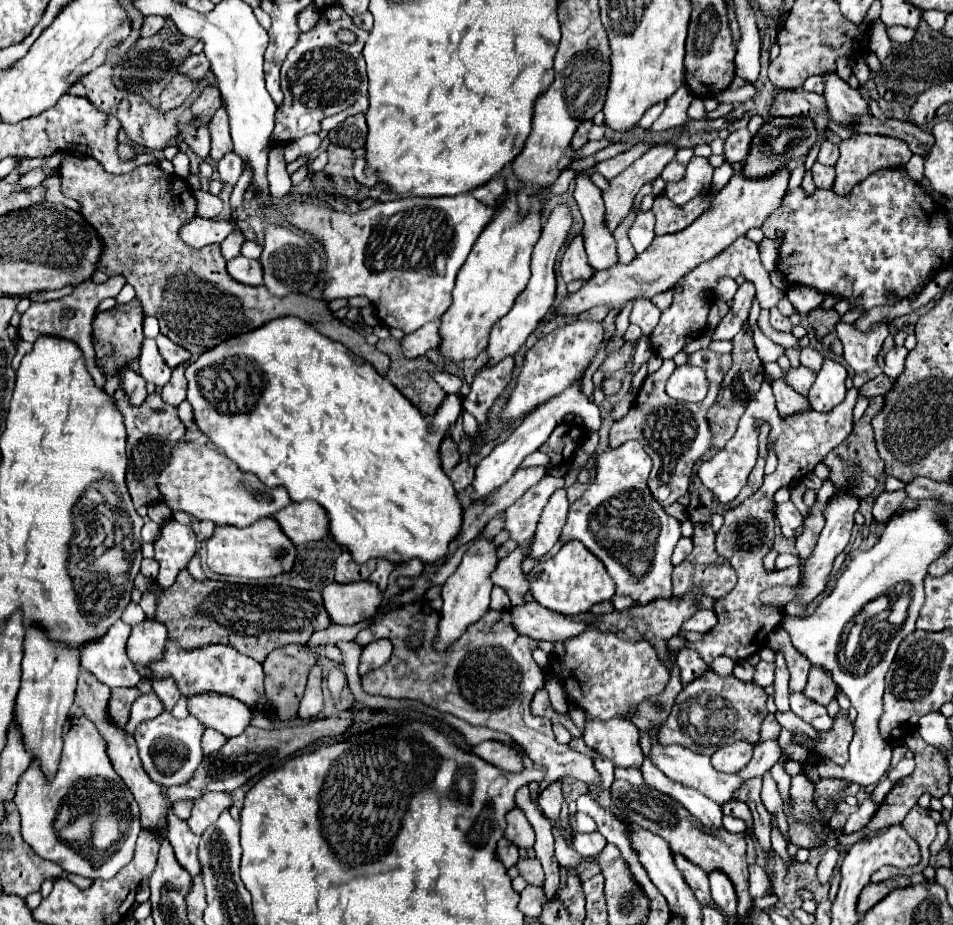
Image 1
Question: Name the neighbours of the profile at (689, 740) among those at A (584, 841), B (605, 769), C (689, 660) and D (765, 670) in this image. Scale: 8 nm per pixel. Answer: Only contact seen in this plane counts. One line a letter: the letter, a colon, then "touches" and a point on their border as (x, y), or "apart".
A: apart
B: apart
C: touches (696, 678)
D: touches (758, 685)

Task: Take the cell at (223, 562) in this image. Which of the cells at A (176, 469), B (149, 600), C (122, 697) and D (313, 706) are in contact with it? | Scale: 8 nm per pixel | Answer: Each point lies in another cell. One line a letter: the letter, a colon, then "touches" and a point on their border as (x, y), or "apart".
A: touches (247, 525)
B: apart
C: apart
D: apart

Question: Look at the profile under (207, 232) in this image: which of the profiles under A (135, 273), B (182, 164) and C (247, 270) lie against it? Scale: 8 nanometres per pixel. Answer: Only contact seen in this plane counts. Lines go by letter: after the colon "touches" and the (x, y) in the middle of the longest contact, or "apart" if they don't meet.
A: touches (187, 243)
B: apart
C: apart

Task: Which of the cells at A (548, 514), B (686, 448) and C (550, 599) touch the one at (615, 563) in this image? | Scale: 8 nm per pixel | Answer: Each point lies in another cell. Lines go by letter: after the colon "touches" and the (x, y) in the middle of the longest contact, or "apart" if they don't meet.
A: touches (565, 522)
B: touches (650, 470)
C: touches (588, 549)

